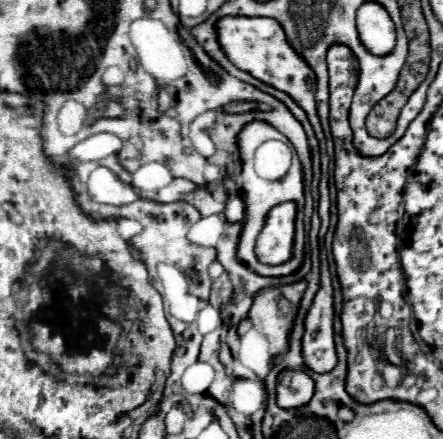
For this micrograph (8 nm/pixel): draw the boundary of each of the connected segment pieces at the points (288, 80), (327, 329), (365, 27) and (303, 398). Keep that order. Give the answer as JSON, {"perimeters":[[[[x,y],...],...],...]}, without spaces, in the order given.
{"perimeters":[[[[224,17],[218,21],[218,41],[228,55],[228,59],[242,71],[248,71],[252,77],[286,91],[308,115],[310,123],[316,131],[320,131],[320,119],[316,113],[316,75],[296,51],[292,51],[292,45],[286,39],[284,29],[276,19],[270,17]]],[[[322,263],[322,273],[320,273],[320,291],[314,297],[312,309],[306,315],[304,321],[304,337],[302,337],[302,355],[306,367],[310,367],[316,373],[328,373],[332,367],[336,367],[336,345],[334,345],[334,295],[332,295],[332,279],[328,271],[328,263]]],[[[366,1],[356,13],[356,21],[358,21],[360,41],[374,55],[386,55],[394,49],[396,45],[394,23],[388,11],[378,1]]],[[[282,371],[278,375],[276,401],[282,409],[296,409],[308,405],[314,395],[314,381],[304,371]]]]}

